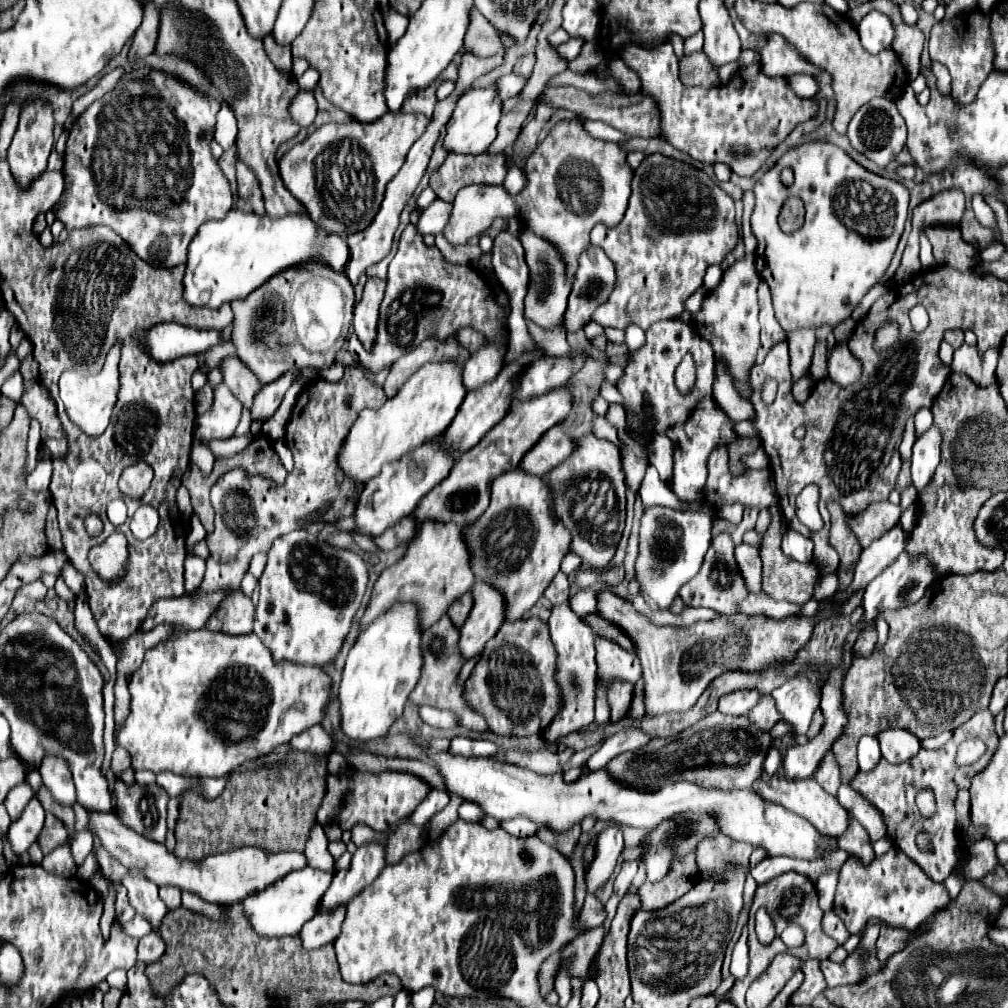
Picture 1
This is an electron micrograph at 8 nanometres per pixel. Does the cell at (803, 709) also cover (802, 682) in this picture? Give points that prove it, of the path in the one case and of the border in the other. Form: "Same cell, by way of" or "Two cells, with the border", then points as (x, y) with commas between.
Same cell, by way of (804, 696)

